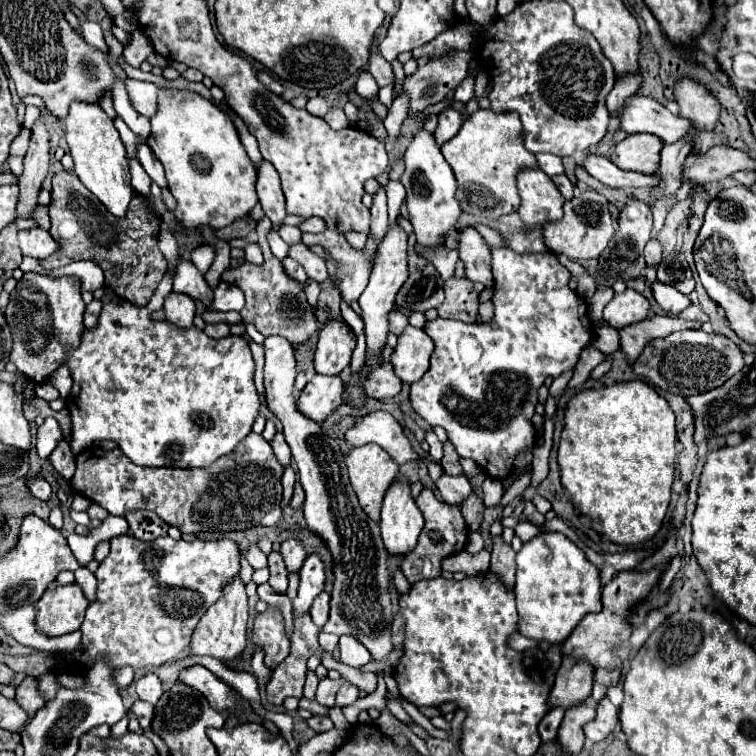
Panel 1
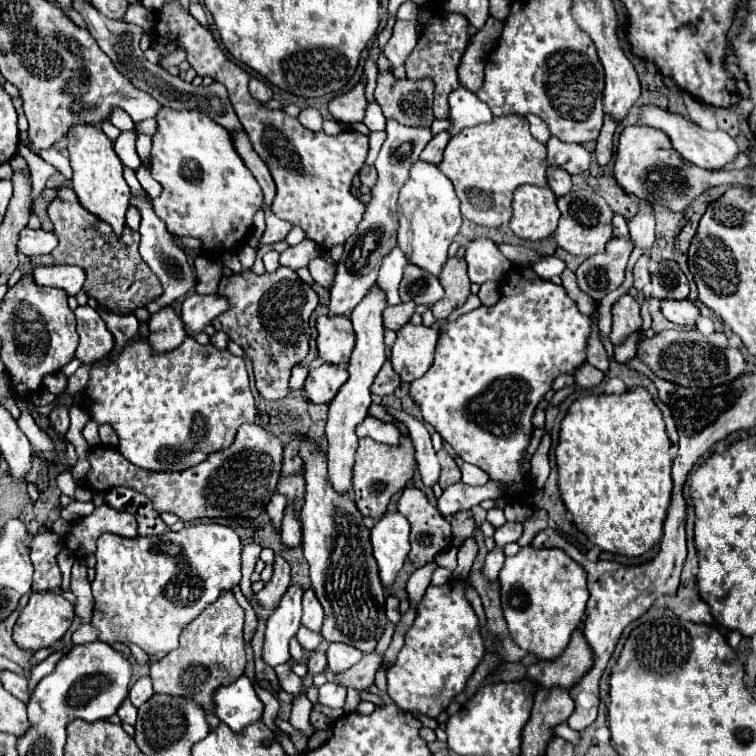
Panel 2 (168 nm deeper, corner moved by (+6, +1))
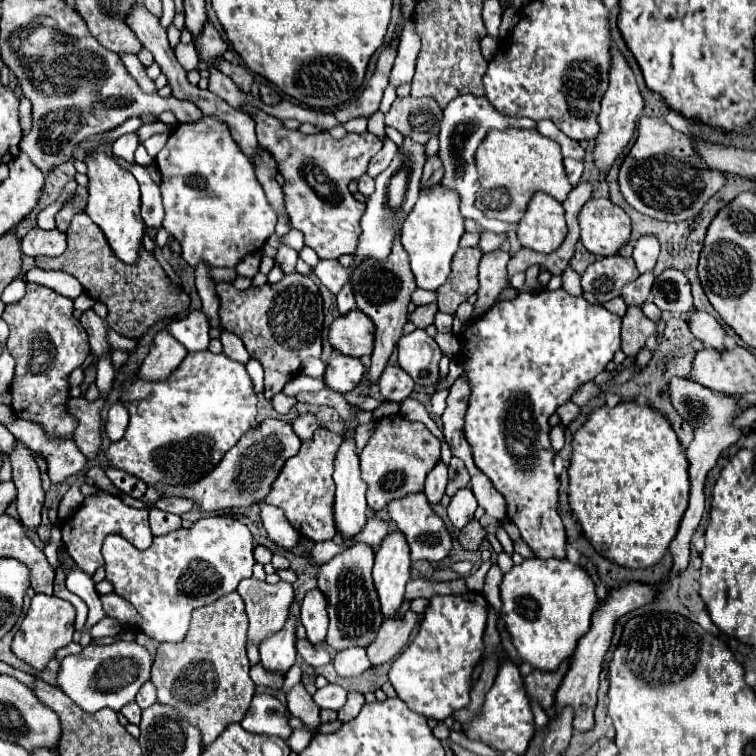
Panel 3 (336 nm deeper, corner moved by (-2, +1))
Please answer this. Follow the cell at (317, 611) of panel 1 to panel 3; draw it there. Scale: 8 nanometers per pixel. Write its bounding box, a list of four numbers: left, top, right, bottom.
[300,588,326,644]

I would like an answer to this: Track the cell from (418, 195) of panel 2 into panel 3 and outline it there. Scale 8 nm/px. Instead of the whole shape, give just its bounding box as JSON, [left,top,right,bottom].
[402,186,464,290]

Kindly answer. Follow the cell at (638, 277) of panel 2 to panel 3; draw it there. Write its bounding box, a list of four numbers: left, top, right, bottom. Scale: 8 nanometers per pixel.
[622,272,654,306]

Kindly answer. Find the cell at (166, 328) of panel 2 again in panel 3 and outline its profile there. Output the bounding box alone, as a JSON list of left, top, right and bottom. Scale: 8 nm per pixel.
[138,330,186,382]

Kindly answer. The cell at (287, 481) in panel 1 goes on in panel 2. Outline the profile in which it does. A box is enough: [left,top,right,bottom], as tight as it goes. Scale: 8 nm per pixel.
[266,494,286,526]

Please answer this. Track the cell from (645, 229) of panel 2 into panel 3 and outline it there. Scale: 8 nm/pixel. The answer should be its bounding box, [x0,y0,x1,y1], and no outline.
[634,236,660,274]

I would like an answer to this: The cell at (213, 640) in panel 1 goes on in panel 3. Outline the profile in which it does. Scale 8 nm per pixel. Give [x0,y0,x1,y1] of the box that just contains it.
[152,592,254,746]

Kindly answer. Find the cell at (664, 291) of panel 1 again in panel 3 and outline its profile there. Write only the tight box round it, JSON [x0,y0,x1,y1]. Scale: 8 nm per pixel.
[690,312,726,352]

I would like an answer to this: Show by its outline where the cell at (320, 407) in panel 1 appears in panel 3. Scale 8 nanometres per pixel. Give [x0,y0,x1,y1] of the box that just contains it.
[324,354,366,394]

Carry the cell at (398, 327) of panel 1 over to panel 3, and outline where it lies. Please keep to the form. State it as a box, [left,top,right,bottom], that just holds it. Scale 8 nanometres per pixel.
[410,302,438,328]

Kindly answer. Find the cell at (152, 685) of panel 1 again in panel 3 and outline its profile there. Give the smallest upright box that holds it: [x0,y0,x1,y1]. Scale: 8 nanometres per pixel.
[136,682,156,710]

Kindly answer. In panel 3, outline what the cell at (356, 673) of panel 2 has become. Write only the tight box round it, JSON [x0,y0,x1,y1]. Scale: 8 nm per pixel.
[366,610,420,666]

